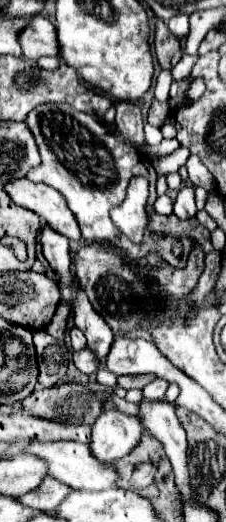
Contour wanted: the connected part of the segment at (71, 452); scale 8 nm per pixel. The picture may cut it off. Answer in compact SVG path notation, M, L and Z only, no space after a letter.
M51 442L51 444L29 444L25 452L31 452L35 456L41 456L49 464L49 476L57 478L63 484L69 484L75 490L107 490L109 486L115 486L119 474L111 464L99 462L93 454L89 444L81 442Z

